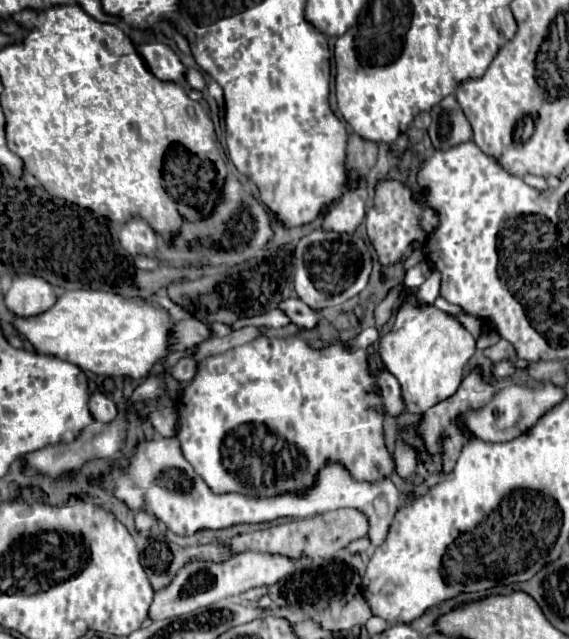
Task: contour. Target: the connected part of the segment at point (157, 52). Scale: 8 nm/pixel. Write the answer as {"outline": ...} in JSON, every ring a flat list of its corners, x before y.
{"outline":[[152,42,152,44,140,46,138,50,140,50,144,62,148,64,150,72,156,78,160,78,164,82,174,82,174,84,184,84,186,86,188,68,180,62,176,52,168,44]]}

